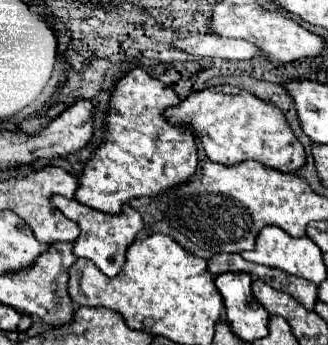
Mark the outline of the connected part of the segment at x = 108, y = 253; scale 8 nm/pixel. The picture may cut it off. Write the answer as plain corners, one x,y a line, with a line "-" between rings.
53,196
51,200
53,200
53,204
55,204
69,220
77,222
79,228
81,228
79,238
73,242
73,254
75,254
77,258
87,258
87,260
91,260
103,274
107,274
107,276
111,276
111,278
117,276
117,274
121,272
123,264
125,264
125,252
127,252
127,248
131,246
131,242
135,240
135,236
137,236
137,234
141,232
141,228
143,228
143,218
141,218
141,214
139,214
133,206
129,206
129,204
123,206
123,212
121,212
119,216
113,216
113,214
103,214
103,212
99,212
99,210
95,210
95,208
89,208
89,206
81,204
81,202
77,202
77,200
67,200
67,198
63,198
63,196

